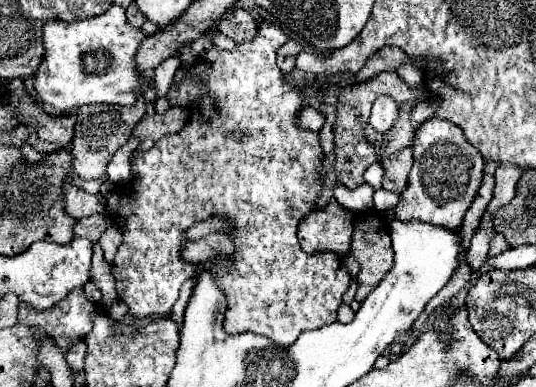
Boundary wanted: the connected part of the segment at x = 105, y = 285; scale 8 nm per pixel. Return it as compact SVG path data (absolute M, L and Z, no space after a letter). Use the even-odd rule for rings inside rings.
M98 242L93 244L92 268L90 268L90 282L98 286L102 292L102 304L104 312L108 312L110 302L116 300L116 290L114 290L114 276L110 276L110 264L104 260L103 250Z

